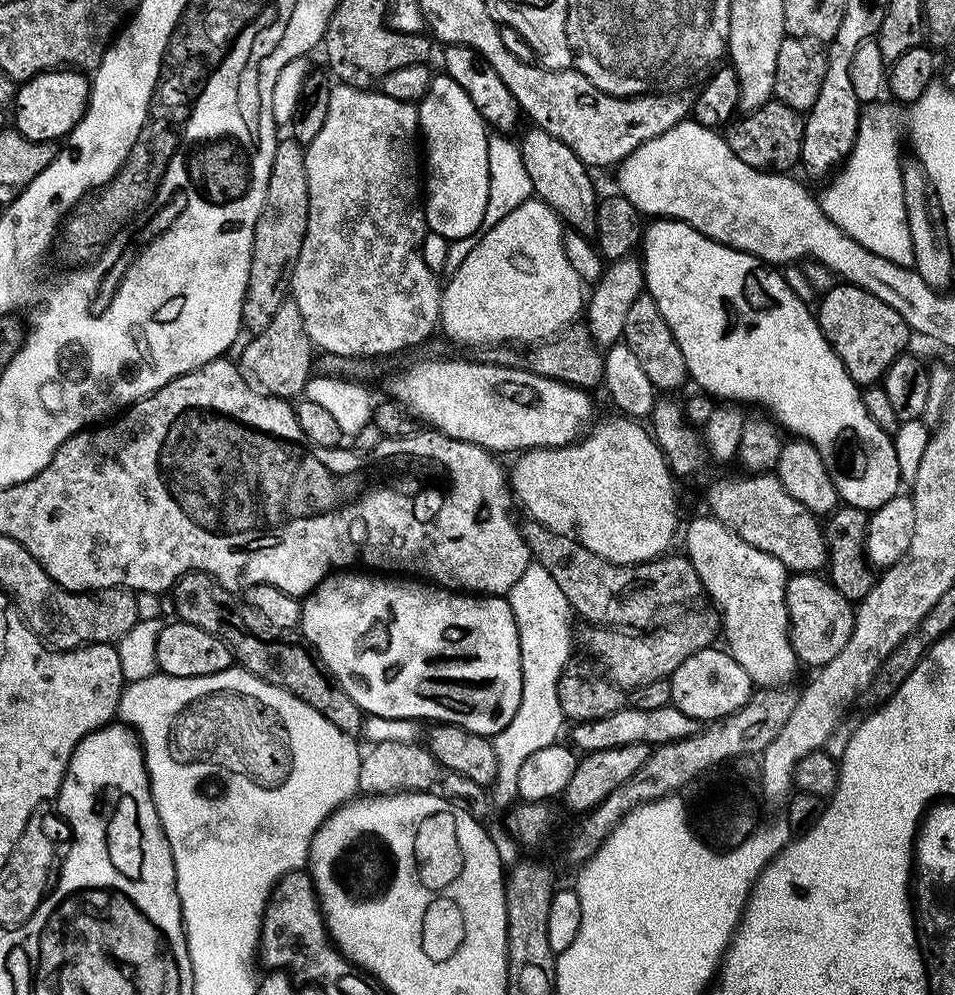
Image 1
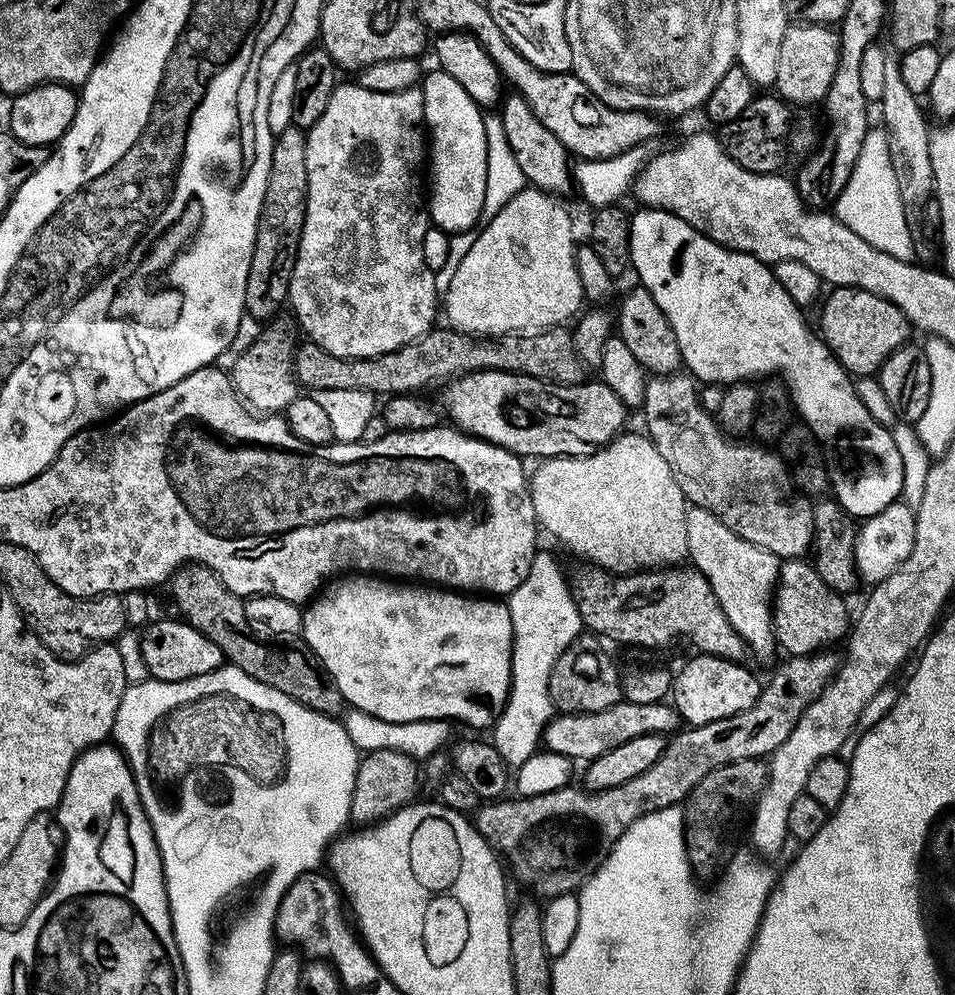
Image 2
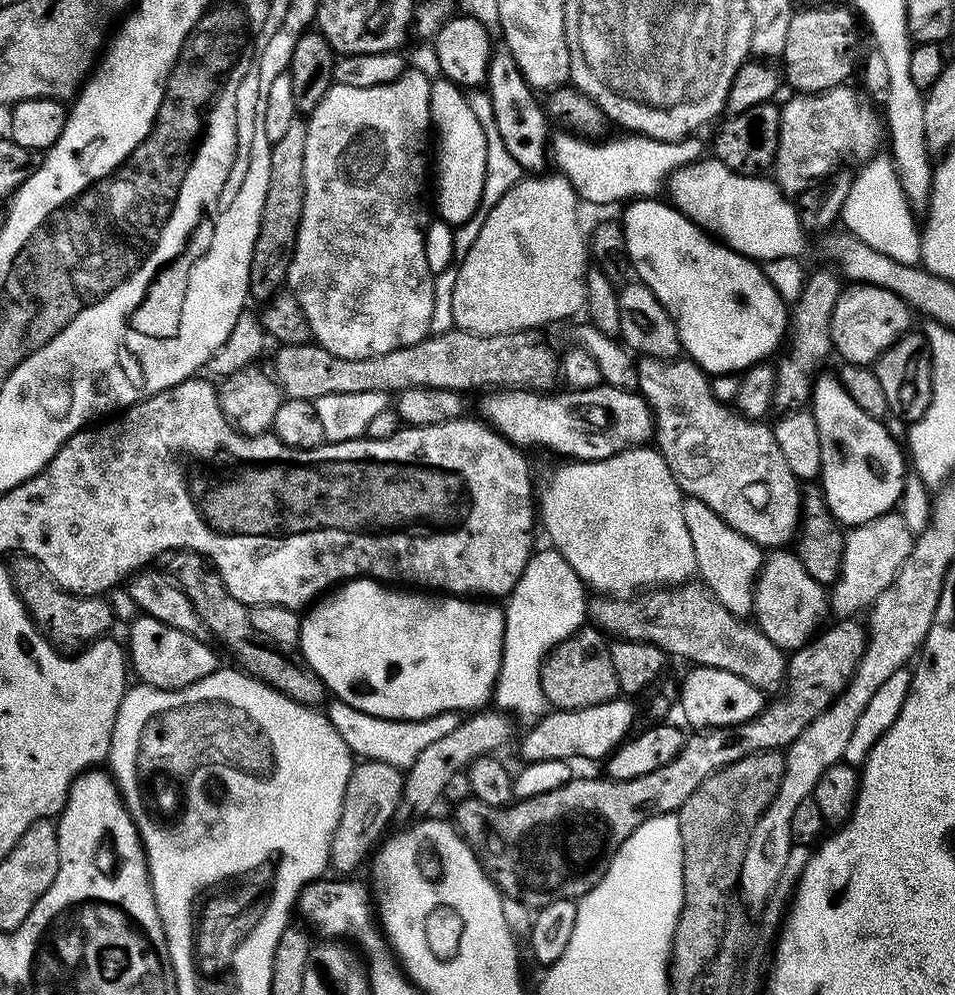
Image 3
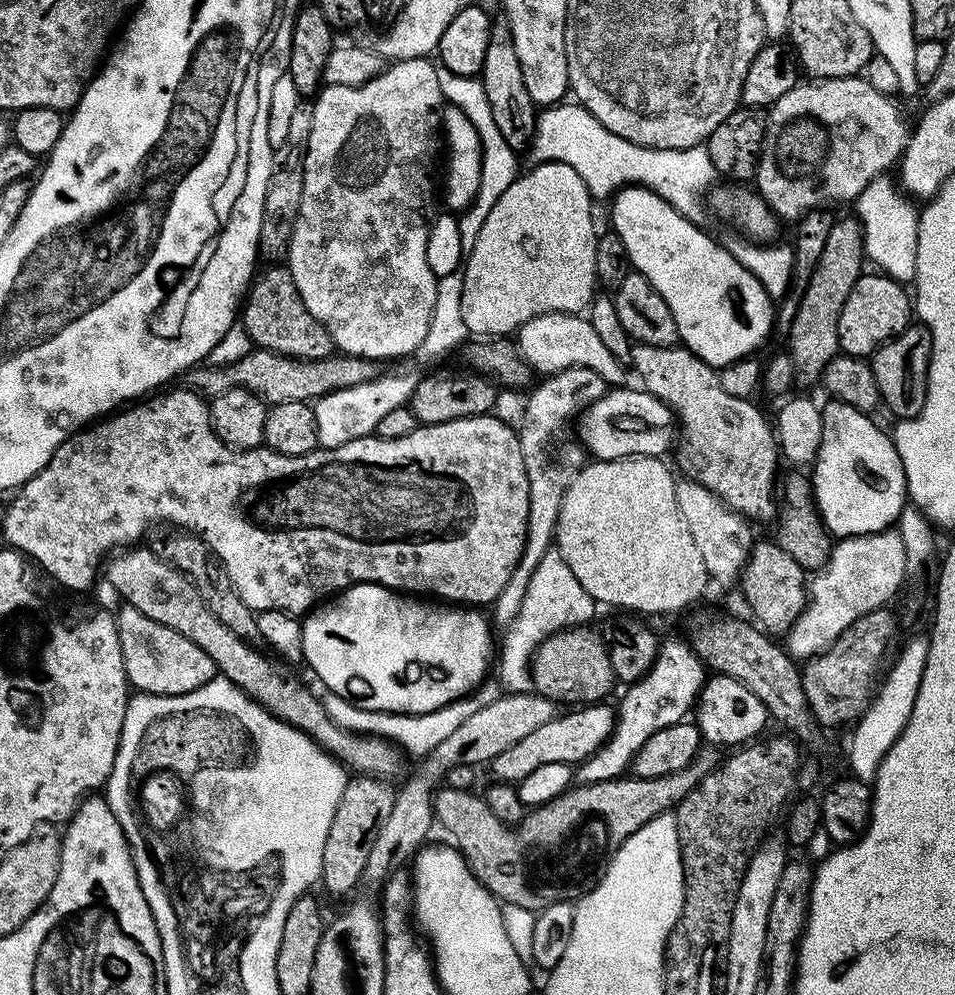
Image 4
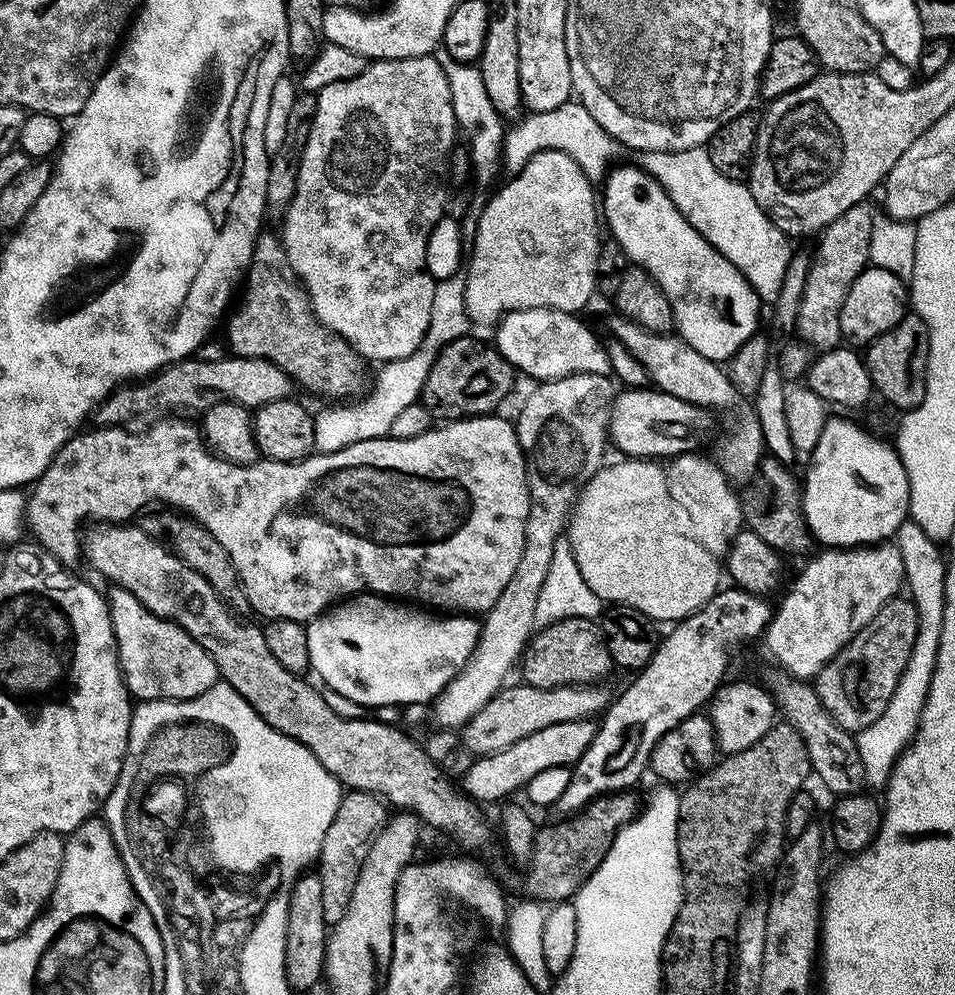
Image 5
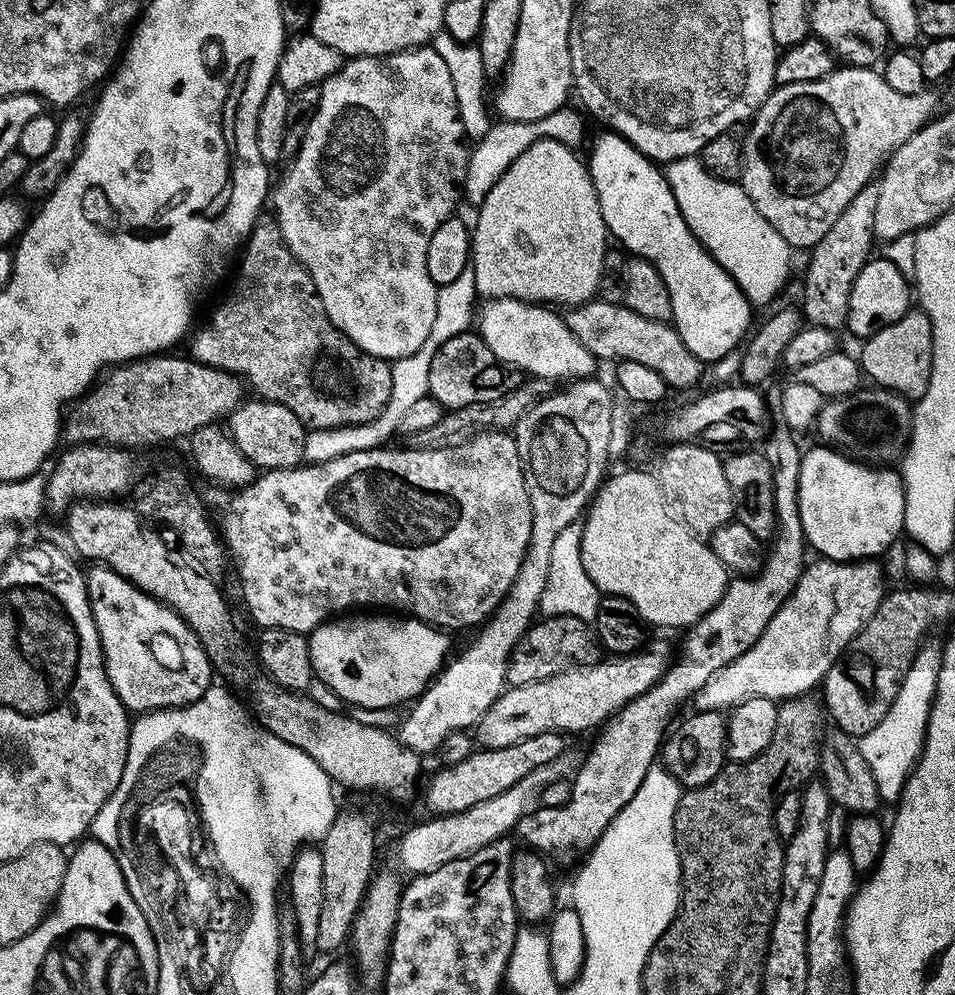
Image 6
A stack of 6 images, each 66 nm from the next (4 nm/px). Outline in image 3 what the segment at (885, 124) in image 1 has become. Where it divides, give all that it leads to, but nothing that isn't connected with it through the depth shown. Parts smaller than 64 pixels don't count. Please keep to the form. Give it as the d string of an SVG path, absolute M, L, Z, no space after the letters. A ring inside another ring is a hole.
M877 154L863 165L859 173L855 173L849 194L846 196L842 224L849 233L856 235L866 246L874 246L882 254L890 254L894 262L903 264L916 264L916 247L920 244L920 236L912 224L872 224L872 212L868 209L868 195L871 192L881 192L888 200L901 199L900 186L896 182L896 168L892 165L889 157L884 154Z

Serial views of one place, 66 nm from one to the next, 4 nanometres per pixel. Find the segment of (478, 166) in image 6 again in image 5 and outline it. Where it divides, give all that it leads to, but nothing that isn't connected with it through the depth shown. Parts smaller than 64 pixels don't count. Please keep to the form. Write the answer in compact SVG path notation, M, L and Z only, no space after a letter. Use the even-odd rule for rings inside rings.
M569 102L554 110L528 112L505 131L502 151L503 171L505 173L508 171L508 174L520 172L522 166L526 166L530 158L534 158L534 154L545 150L558 150L574 158L574 162L578 162L582 174L586 174L588 180L600 182L607 177L613 167L612 159L622 152L622 145L610 134L606 134L606 130L602 130L602 126L594 122L594 118L590 118L586 106L578 102Z

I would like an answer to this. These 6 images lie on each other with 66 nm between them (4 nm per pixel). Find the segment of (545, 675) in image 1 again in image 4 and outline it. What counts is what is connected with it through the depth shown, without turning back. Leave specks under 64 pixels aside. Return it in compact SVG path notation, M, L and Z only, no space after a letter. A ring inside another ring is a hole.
M550 550L538 562L538 570L534 570L534 578L530 578L530 586L526 586L526 598L522 598L522 606L518 606L518 614L503 631L504 641L498 644L498 660L500 656L500 684L505 693L531 692L532 656L536 647L546 638L564 628L575 628L589 623L588 620L598 611L598 605L591 594L578 582L578 578L570 571L570 566L562 558L558 550Z

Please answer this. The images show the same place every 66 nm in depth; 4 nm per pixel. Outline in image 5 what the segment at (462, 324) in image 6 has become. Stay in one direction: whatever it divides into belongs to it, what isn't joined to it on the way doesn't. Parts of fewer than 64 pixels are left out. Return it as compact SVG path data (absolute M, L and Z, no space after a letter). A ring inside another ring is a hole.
M459 271L450 278L437 281L434 292L434 303L431 307L430 325L423 336L419 348L405 359L387 361L380 373L375 373L370 391L351 402L340 402L328 406L325 412L316 412L314 416L314 442L316 452L337 452L354 442L379 440L387 437L391 423L396 415L407 406L419 401L422 386L430 367L440 352L458 337L467 335L472 328L468 311L465 308L465 278L467 273Z

